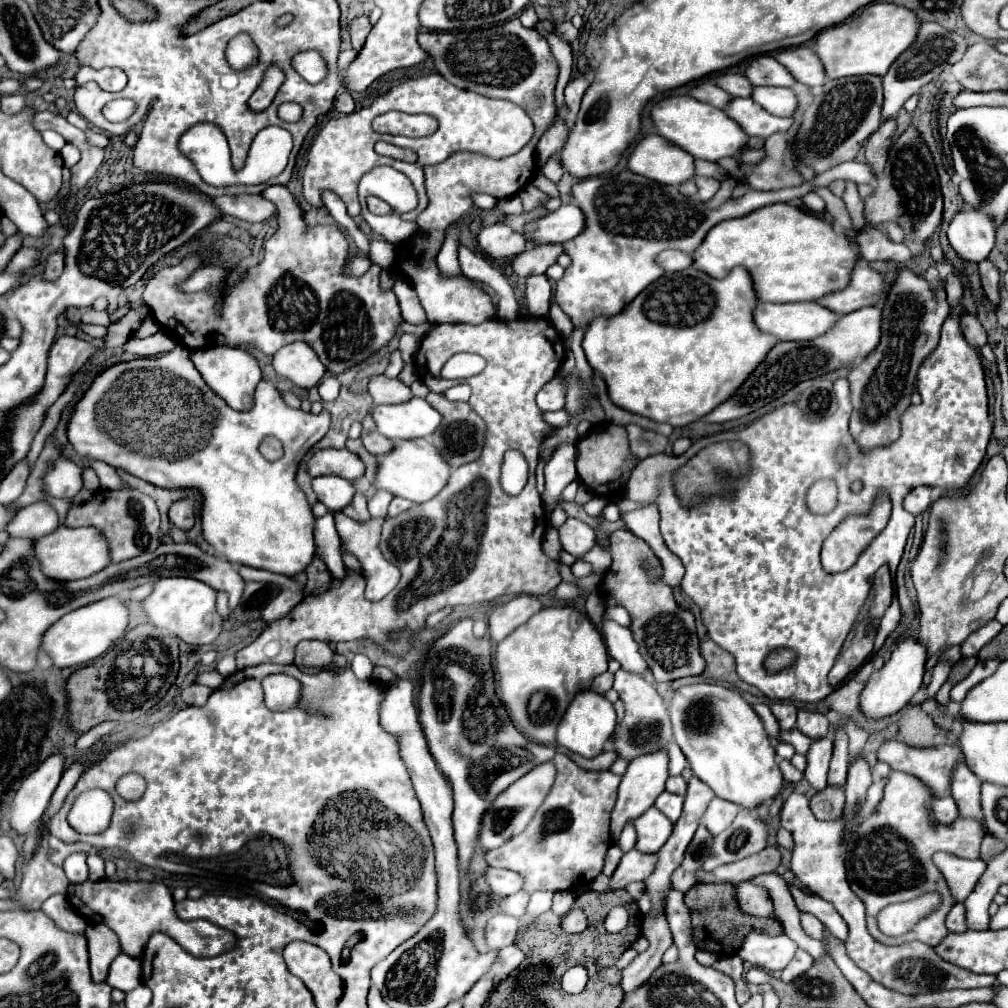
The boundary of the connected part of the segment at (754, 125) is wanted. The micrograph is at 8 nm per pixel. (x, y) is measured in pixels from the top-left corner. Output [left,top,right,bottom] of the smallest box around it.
[724,99,792,139]

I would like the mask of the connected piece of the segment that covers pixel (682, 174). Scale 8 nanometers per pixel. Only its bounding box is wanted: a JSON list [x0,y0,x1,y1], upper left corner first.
[628,135,696,197]

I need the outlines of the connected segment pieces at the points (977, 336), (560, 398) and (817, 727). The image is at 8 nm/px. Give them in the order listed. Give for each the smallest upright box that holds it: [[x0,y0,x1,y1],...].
[[960,311,986,347],[538,377,566,411],[796,711,828,739]]

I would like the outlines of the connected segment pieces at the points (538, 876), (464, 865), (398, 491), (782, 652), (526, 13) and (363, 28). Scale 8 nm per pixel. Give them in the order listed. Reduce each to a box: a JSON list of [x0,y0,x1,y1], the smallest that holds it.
[[486,757,620,891],[418,619,556,875],[376,439,450,503],[766,647,796,673],[518,5,538,29],[350,15,372,52]]

